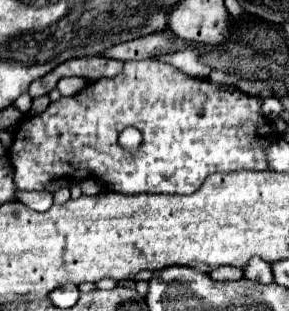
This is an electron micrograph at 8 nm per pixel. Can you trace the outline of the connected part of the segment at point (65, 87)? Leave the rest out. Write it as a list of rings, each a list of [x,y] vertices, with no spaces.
[[[63,77],[63,79],[57,83],[57,89],[61,91],[61,95],[75,95],[75,93],[81,91],[85,85],[87,85],[87,81],[81,79],[81,77]]]

